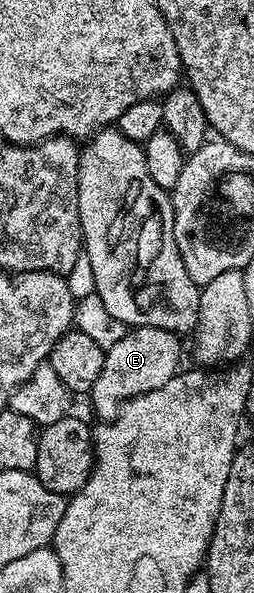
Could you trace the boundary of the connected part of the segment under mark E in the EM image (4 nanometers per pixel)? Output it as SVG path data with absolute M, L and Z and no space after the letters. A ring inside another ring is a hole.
M138 326L129 329L118 344L105 350L102 376L94 380L90 391L92 406L98 413L115 416L124 403L146 392L154 392L154 388L162 388L166 380L177 374L181 369L180 350L176 346L168 346L167 338L170 338L167 330L159 330L157 326Z

